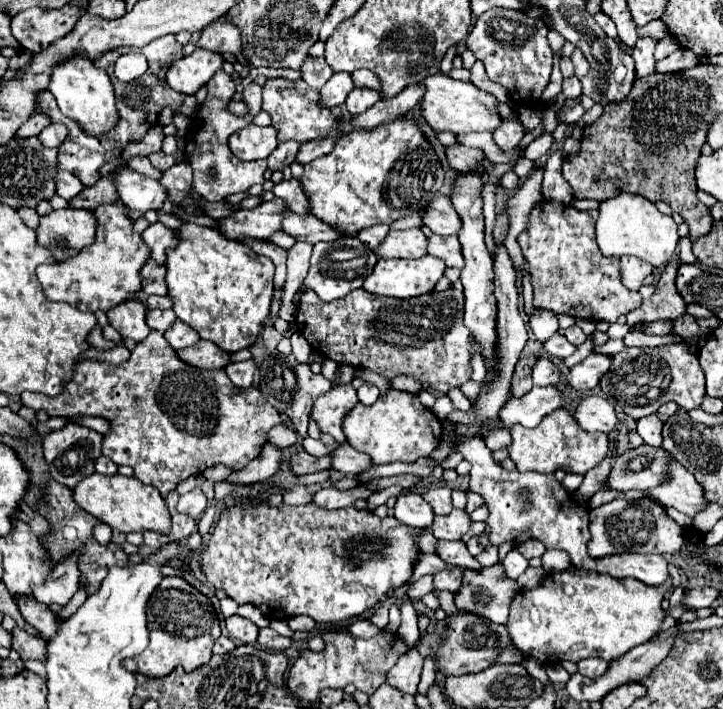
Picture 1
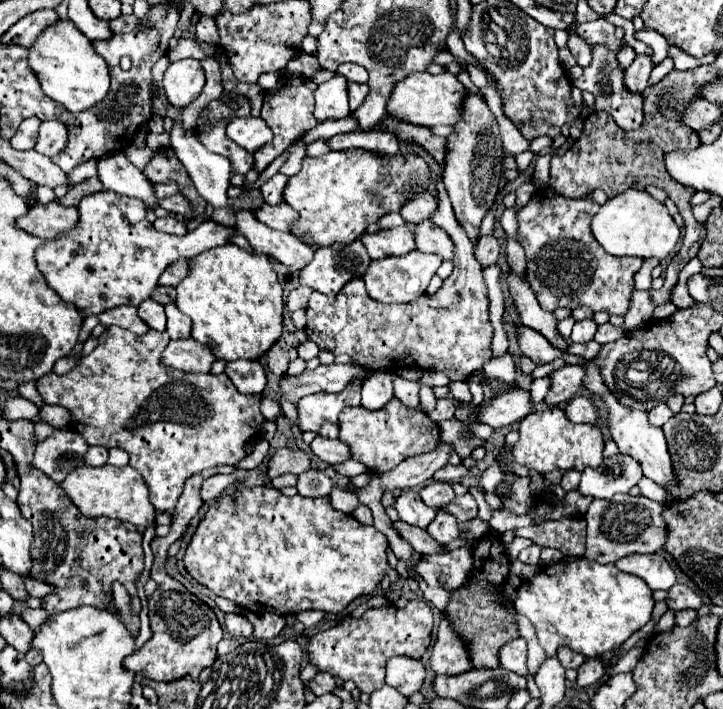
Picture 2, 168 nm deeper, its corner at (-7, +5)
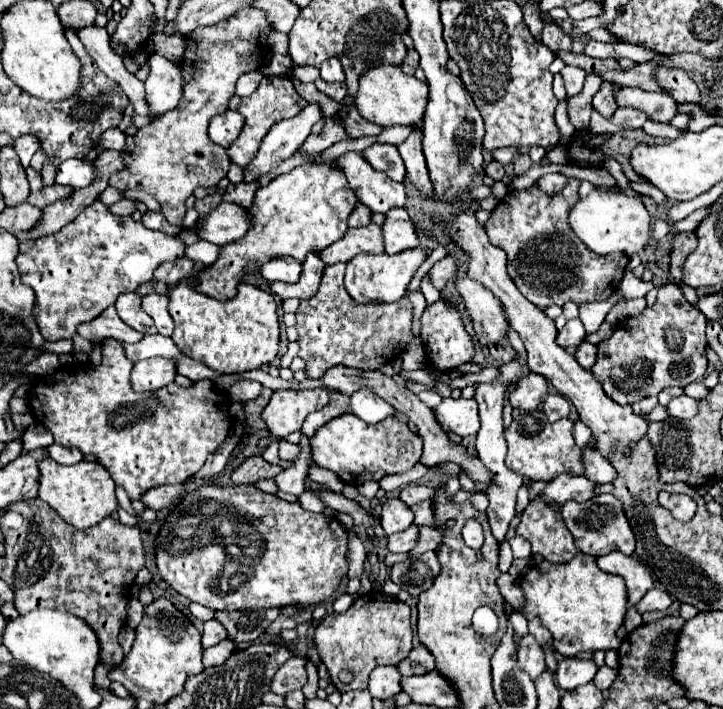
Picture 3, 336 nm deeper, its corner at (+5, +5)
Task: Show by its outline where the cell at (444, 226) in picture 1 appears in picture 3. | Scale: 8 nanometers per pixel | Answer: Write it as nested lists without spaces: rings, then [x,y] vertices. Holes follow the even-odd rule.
[[[346,152],[336,160],[336,164],[344,170],[348,184],[356,192],[358,200],[372,212],[386,214],[388,208],[404,208],[404,184],[394,182],[384,172],[374,170],[358,152]]]

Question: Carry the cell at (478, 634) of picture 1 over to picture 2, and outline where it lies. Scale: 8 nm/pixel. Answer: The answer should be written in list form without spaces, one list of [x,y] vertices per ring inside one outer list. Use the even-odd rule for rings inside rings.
[[[442,616],[442,622],[438,626],[436,644],[430,654],[430,668],[436,674],[448,674],[448,676],[472,670],[464,642],[450,630],[446,616]],[[446,668],[450,668],[450,670],[446,670]]]

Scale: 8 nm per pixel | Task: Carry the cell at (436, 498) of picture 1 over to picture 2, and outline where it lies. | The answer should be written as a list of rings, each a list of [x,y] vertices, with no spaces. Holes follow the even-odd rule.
[[[430,482],[420,490],[420,498],[424,500],[426,506],[430,508],[442,508],[444,504],[448,504],[454,498],[454,490],[448,482]]]

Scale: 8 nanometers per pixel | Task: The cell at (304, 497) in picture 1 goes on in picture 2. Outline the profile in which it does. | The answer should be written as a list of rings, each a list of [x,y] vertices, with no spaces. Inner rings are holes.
[[[308,470],[298,476],[296,488],[298,488],[300,496],[310,496],[310,498],[328,496],[332,490],[332,480],[326,474],[320,474],[316,470]]]

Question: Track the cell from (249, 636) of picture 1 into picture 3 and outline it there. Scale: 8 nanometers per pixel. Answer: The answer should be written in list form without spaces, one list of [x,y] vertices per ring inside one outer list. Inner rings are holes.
[[[212,618],[204,624],[204,632],[202,632],[202,646],[204,648],[210,648],[210,646],[222,642],[224,638],[228,638],[228,632],[216,618]]]

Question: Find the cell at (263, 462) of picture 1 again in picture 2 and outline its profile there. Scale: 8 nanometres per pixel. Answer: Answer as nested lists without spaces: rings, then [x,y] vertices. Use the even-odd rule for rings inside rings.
[[[236,470],[234,474],[216,474],[216,476],[212,476],[212,478],[208,478],[208,480],[204,480],[202,482],[202,486],[200,486],[200,498],[204,500],[204,502],[212,502],[212,500],[216,500],[216,498],[220,498],[220,492],[228,486],[228,484],[232,484],[234,480],[240,480],[240,478],[244,478],[248,472],[246,470]]]

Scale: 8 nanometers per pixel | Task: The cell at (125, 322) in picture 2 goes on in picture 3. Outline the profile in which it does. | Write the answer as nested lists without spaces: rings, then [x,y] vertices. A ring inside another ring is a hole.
[[[106,308],[96,320],[88,324],[80,324],[78,334],[86,340],[104,340],[104,338],[118,338],[122,342],[138,342],[142,338],[140,332],[124,324],[116,312],[116,308]]]

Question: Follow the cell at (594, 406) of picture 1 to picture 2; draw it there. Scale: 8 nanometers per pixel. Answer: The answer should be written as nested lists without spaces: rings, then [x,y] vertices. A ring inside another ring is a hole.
[[[574,396],[568,400],[566,408],[564,408],[564,414],[570,422],[574,424],[580,424],[580,422],[586,422],[586,424],[594,424],[596,422],[596,408],[592,406],[592,400],[584,398],[584,396]]]

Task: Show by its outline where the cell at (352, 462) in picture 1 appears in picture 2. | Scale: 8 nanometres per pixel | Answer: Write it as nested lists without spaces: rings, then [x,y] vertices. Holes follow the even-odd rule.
[[[316,436],[310,442],[310,450],[326,464],[338,464],[348,460],[348,448],[344,448],[344,444],[340,444],[340,440],[330,440],[324,436]]]

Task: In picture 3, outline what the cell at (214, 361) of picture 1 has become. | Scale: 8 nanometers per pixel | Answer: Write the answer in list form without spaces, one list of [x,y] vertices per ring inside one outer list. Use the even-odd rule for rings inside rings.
[[[146,358],[134,364],[132,370],[132,388],[136,392],[156,390],[168,386],[176,378],[176,360],[174,358]]]

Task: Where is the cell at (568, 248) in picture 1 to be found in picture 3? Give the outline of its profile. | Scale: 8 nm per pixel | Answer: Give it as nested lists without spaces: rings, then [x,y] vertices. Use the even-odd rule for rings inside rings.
[[[570,178],[566,188],[556,196],[544,194],[536,184],[520,192],[508,192],[484,226],[490,242],[508,254],[508,274],[518,290],[542,310],[564,306],[566,302],[584,304],[610,298],[618,290],[628,266],[626,254],[592,254],[572,232],[568,212],[580,200],[578,186],[580,180]]]

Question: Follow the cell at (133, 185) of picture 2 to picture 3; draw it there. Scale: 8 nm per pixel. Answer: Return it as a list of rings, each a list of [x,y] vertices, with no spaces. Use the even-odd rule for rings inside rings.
[[[70,158],[62,162],[56,170],[56,184],[66,184],[72,188],[86,188],[96,180],[94,160]]]

